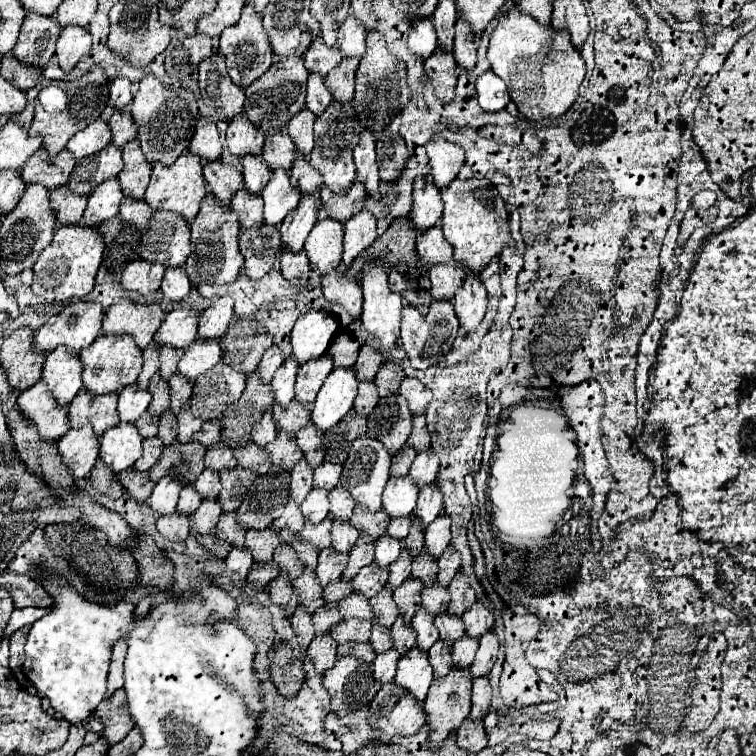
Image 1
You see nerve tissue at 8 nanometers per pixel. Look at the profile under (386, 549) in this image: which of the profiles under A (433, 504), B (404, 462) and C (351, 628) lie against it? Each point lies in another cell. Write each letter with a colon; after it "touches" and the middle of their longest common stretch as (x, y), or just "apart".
A: apart
B: apart
C: apart

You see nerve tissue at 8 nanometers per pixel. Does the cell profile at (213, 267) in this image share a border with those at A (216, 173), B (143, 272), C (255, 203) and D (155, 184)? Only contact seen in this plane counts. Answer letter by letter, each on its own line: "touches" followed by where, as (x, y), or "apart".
A: touches (221, 200)
B: apart
C: touches (237, 215)
D: touches (198, 209)

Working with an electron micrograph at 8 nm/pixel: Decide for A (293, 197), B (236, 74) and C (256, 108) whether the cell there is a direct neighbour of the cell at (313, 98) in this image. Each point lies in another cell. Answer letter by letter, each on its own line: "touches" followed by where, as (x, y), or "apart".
A: apart
B: apart
C: touches (305, 90)

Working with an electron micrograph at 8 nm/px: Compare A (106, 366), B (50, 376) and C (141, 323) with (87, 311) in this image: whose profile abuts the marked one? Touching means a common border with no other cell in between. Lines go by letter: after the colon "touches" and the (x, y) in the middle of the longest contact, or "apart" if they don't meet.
A: touches (92, 342)
B: touches (63, 347)
C: touches (103, 320)

